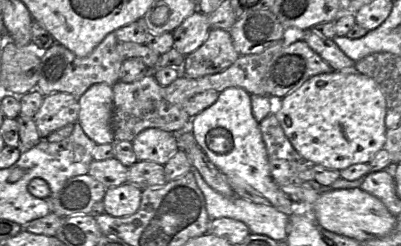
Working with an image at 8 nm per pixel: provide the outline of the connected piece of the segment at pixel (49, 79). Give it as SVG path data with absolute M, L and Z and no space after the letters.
M115 32L109 33L101 43L86 57L78 57L69 49L59 43L41 52L39 78L36 90L44 96L64 92L72 94L79 99L91 86L104 83L114 85L120 80L122 57L117 52L118 40Z

